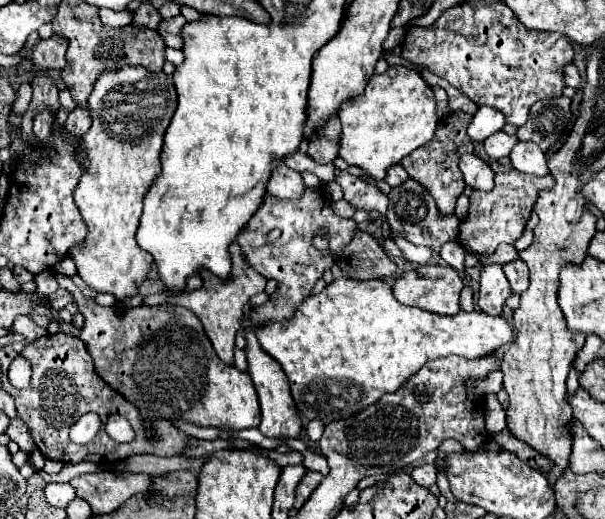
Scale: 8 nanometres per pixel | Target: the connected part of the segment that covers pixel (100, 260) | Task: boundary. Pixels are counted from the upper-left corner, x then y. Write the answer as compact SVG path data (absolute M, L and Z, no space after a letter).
M122 65L116 71L104 71L96 79L96 85L88 97L88 107L92 115L92 125L82 137L86 173L82 175L74 191L74 201L80 209L82 219L88 225L88 235L80 245L68 251L70 253L68 257L72 257L72 261L76 263L78 275L90 289L98 293L110 293L116 297L114 309L118 311L118 315L122 315L126 311L124 299L130 299L138 293L138 287L148 277L152 269L152 261L154 261L150 253L138 247L136 229L140 225L140 215L144 207L142 201L162 169L160 153L162 153L164 133L176 111L176 91L174 91L174 83L170 81L170 77L164 75L162 71L152 73L144 67Z

